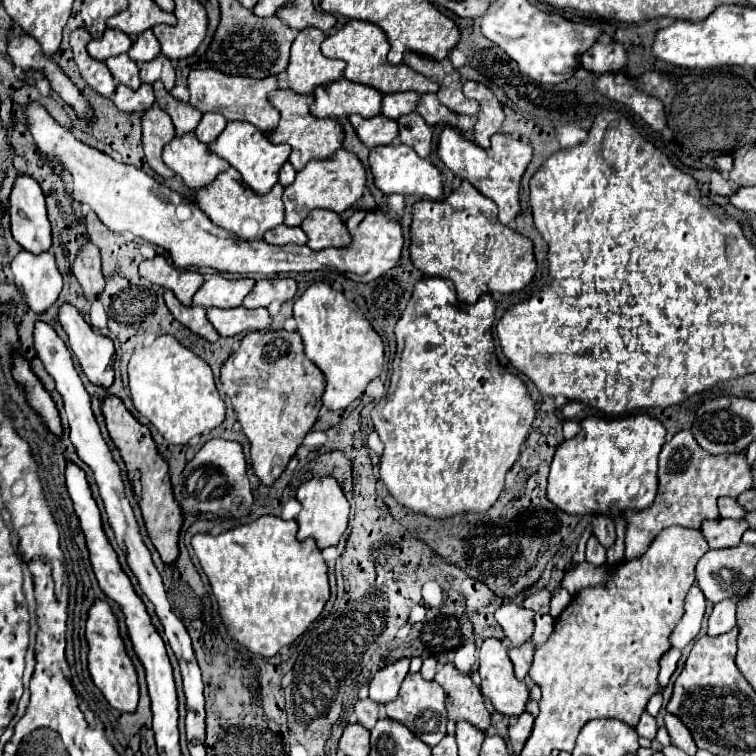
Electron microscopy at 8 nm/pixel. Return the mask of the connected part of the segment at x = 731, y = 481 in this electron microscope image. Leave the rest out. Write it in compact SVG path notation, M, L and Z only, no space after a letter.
M689 431L677 433L669 443L663 445L659 455L659 491L655 503L641 511L623 513L627 521L625 559L629 561L641 557L649 549L649 543L669 525L699 529L705 519L719 519L717 499L723 495L739 497L751 487L753 477L745 453L727 453L723 457L715 457L701 449Z

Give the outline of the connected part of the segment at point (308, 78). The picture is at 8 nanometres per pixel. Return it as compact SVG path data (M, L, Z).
M315 27L303 29L291 47L291 61L287 67L289 87L297 93L313 93L315 87L327 85L343 77L343 61L323 57L319 45L325 33Z

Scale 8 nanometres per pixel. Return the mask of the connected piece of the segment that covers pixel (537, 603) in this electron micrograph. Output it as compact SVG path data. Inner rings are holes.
M541 589L541 591L537 591L535 595L529 595L529 597L523 601L523 605L525 605L527 609L537 611L537 613L549 613L549 601L551 601L551 593L549 593L547 589Z

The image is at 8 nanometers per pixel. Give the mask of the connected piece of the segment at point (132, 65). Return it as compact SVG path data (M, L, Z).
M127 53L119 55L119 57L111 57L105 63L107 63L109 71L113 73L113 77L119 83L123 83L123 85L127 85L131 89L139 89L139 85L141 85L141 81L139 81L139 65L135 61L131 61Z

